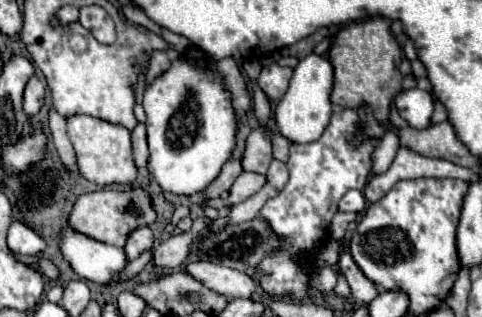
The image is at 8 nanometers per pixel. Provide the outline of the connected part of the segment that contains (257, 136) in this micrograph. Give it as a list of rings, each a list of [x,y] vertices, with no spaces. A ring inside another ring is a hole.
[[[256,127],[246,139],[242,169],[252,173],[266,173],[270,163],[272,163],[272,143],[268,135],[260,127]]]

